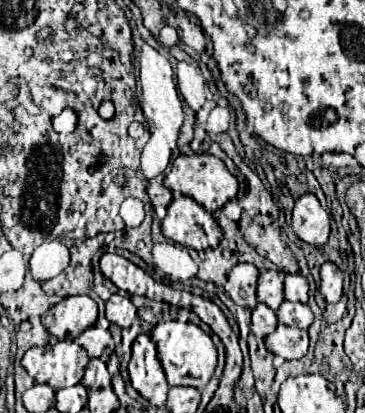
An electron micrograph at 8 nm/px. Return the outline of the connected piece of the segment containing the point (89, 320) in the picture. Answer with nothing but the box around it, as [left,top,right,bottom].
[44,295,98,341]

